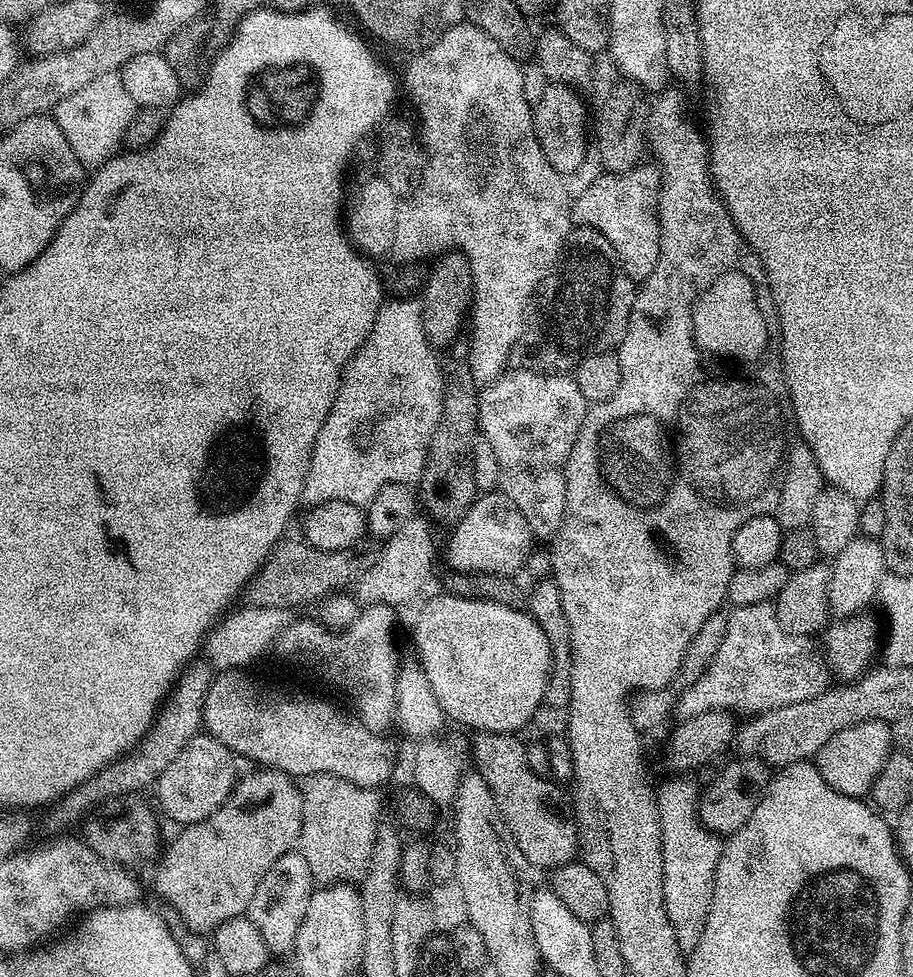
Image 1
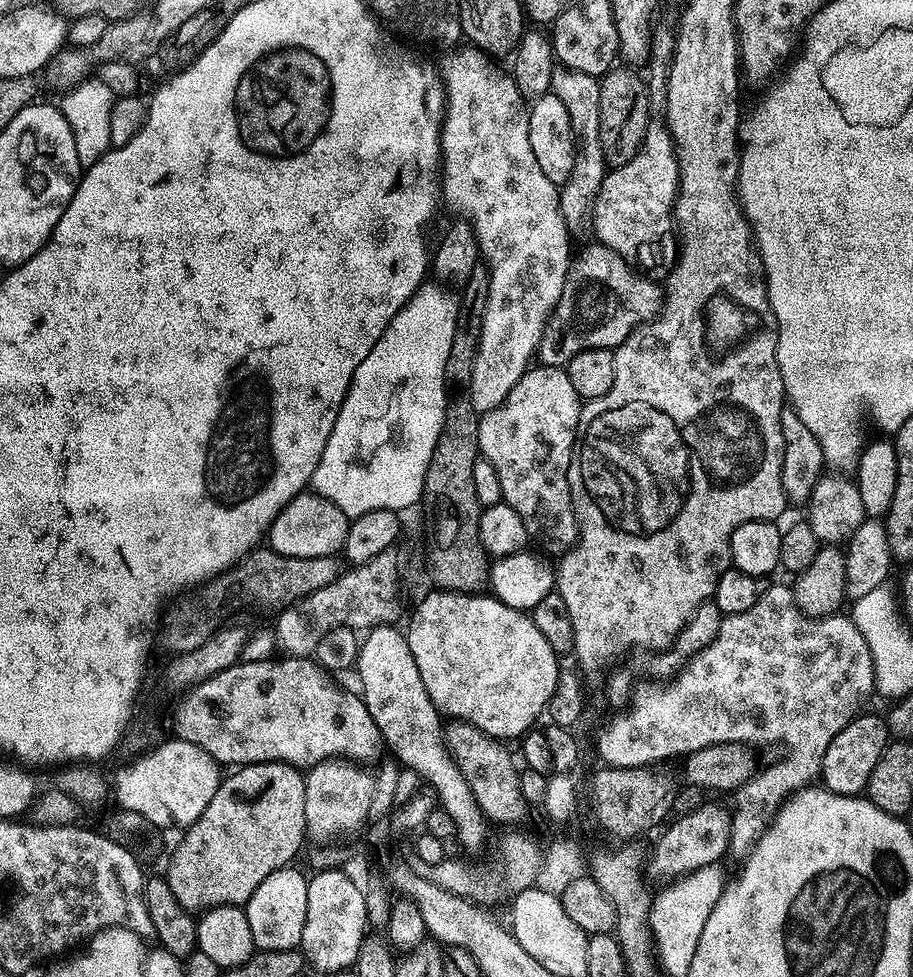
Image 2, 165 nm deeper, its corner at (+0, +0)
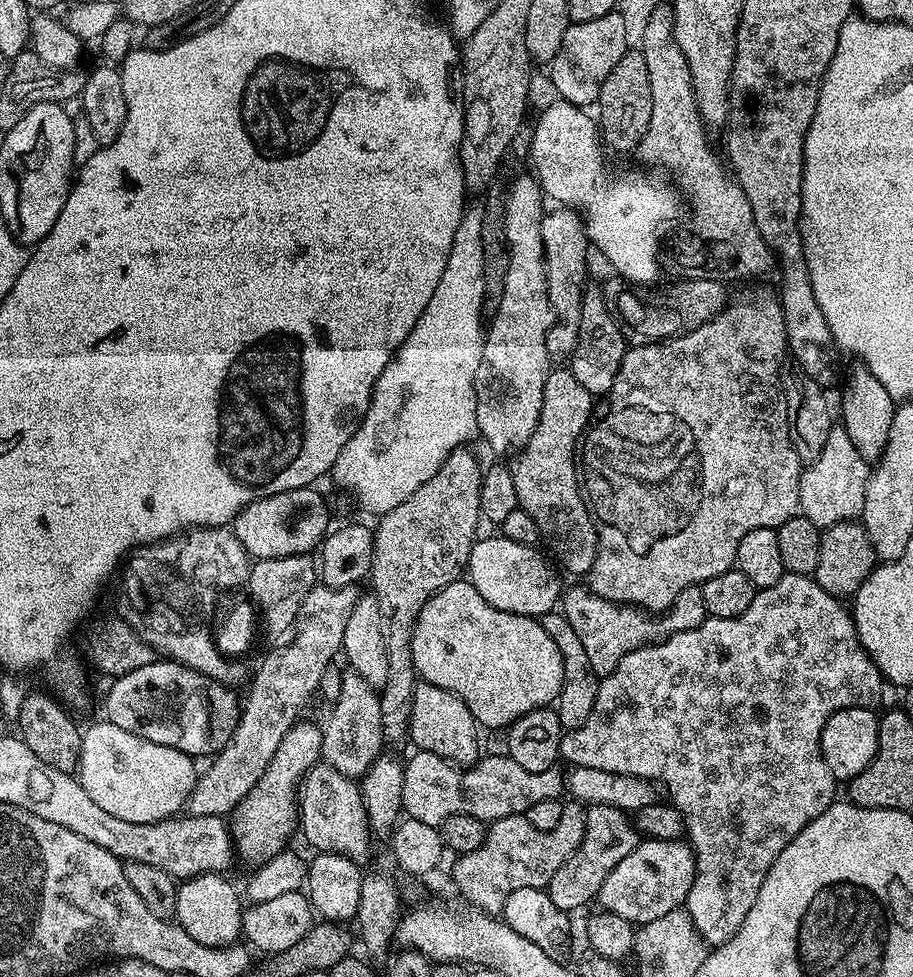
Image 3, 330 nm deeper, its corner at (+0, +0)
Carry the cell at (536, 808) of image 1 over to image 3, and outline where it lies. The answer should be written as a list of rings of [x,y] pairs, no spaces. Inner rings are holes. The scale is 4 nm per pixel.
[[[427,682],[417,683],[416,687],[412,689],[412,703],[408,709],[408,735],[411,743],[416,743],[415,747],[417,749],[432,751],[453,765],[475,765],[482,756],[480,736],[476,731],[478,731],[478,725],[476,719],[470,714],[468,704],[450,690],[442,690],[438,686]]]

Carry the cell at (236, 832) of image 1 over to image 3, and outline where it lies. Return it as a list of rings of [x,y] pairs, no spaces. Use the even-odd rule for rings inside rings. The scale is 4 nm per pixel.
[[[303,722],[293,724],[292,729],[282,738],[282,746],[274,750],[274,758],[270,758],[270,764],[256,782],[250,791],[246,794],[236,808],[230,813],[230,831],[234,841],[235,851],[251,866],[264,865],[279,852],[285,851],[289,847],[288,839],[295,833],[298,828],[298,793],[300,785],[304,783],[304,776],[316,764],[321,763],[322,757],[322,738],[324,737],[323,727],[307,728]]]

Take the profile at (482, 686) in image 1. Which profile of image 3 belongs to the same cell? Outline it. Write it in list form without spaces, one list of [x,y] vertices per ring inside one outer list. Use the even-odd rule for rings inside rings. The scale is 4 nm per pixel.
[[[464,578],[438,590],[438,594],[422,606],[422,614],[418,614],[418,622],[414,626],[412,661],[421,681],[450,690],[462,698],[477,725],[484,727],[485,724],[488,728],[501,730],[522,718],[522,714],[551,705],[560,695],[564,681],[562,654],[558,654],[558,646],[554,646],[550,634],[542,630],[539,619],[503,612],[490,606],[490,602],[486,602],[476,587]]]

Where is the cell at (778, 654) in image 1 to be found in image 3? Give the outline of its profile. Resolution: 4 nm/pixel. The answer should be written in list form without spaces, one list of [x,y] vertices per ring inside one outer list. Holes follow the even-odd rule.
[[[785,572],[782,578],[778,578],[778,582],[774,582],[774,586],[757,591],[746,614],[738,614],[738,618],[709,618],[694,630],[674,634],[668,640],[623,653],[617,659],[620,661],[616,664],[616,672],[601,679],[598,698],[594,698],[594,710],[590,710],[590,718],[586,718],[582,726],[565,731],[564,740],[560,743],[561,757],[565,761],[568,759],[569,765],[606,770],[614,774],[630,774],[651,780],[657,785],[664,784],[668,791],[667,799],[684,816],[686,840],[692,845],[692,853],[696,856],[696,873],[686,901],[686,911],[705,945],[722,945],[738,931],[746,914],[750,914],[750,906],[754,906],[754,898],[758,898],[758,890],[762,890],[762,882],[778,854],[782,854],[788,843],[837,799],[838,781],[830,774],[830,766],[826,766],[820,749],[822,729],[826,722],[843,708],[876,710],[881,707],[880,692],[886,681],[875,660],[860,644],[849,609],[840,604],[843,603],[822,590],[822,586],[818,586],[812,576]]]

